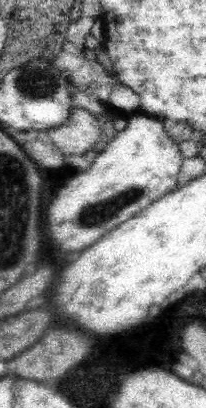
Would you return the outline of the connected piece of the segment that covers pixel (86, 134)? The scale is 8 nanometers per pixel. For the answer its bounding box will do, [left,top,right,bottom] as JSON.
[47,107,101,155]

